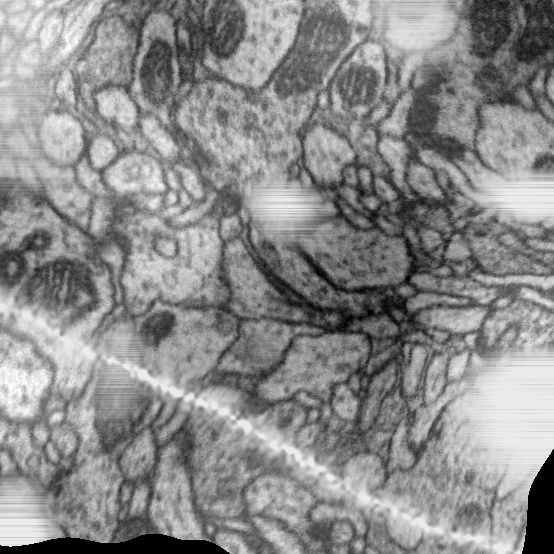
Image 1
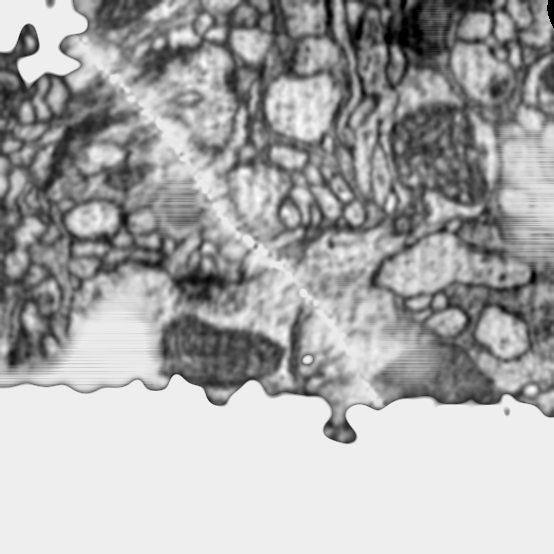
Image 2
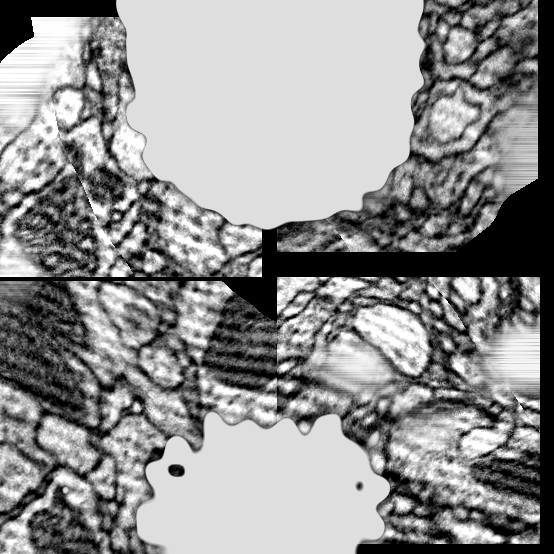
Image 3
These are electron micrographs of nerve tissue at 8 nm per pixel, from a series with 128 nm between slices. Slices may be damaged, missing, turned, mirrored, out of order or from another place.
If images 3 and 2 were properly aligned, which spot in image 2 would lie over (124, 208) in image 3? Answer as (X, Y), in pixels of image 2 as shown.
(401, 220)

